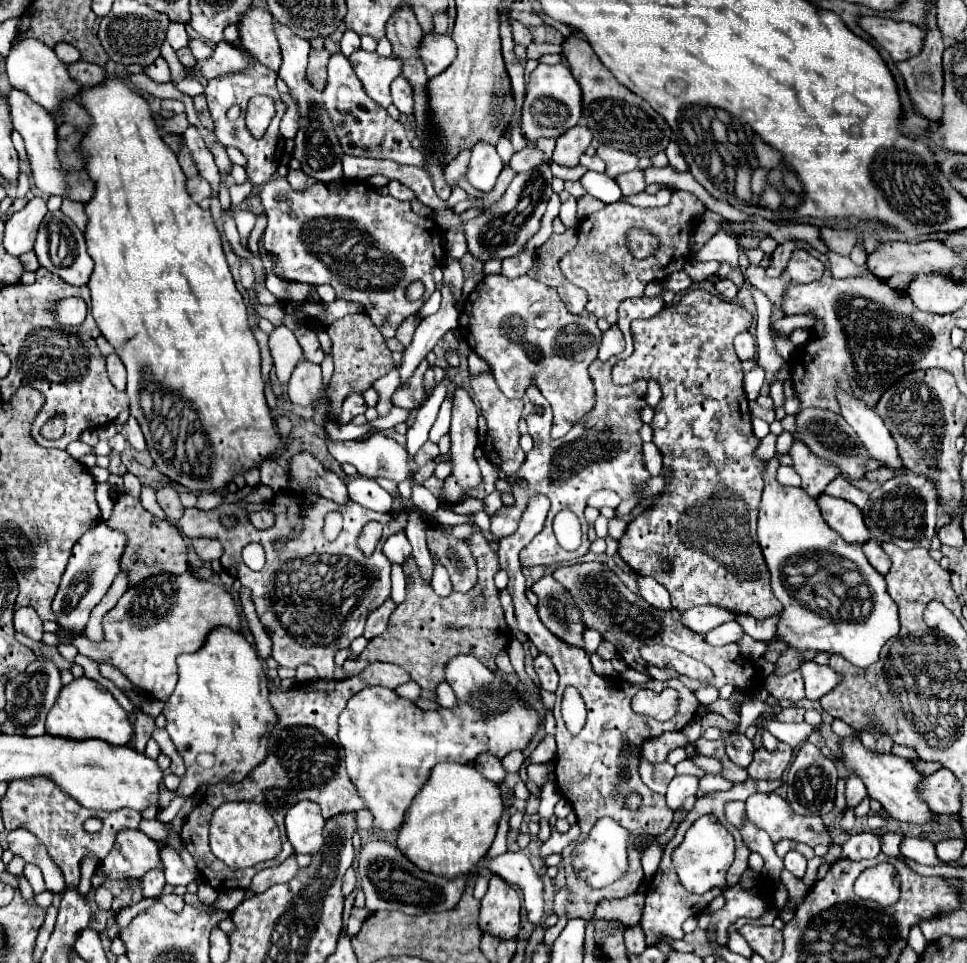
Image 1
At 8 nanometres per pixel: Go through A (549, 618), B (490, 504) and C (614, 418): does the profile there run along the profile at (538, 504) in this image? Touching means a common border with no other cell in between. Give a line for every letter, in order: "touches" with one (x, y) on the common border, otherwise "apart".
A: touches (554, 634)
B: apart
C: touches (519, 523)

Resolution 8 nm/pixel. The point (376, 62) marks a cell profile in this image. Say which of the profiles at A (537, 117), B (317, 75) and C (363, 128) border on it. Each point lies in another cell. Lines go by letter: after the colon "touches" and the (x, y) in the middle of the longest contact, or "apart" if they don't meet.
A: apart
B: apart
C: touches (363, 87)

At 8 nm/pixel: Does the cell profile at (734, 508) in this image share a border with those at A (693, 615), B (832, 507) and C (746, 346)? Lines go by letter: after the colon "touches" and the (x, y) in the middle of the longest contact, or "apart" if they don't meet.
A: touches (712, 605)
B: apart
C: touches (733, 344)

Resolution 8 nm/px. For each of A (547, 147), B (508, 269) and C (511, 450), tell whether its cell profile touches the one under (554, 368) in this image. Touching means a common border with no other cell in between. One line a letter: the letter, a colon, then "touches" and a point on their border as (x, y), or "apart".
A: apart
B: touches (510, 278)
C: touches (502, 391)

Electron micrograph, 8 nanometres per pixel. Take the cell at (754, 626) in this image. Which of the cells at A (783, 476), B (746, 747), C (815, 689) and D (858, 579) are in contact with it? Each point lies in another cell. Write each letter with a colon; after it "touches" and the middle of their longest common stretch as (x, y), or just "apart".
A: apart
B: apart
C: apart
D: touches (776, 624)

